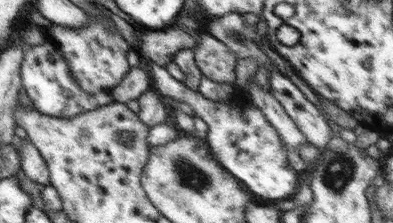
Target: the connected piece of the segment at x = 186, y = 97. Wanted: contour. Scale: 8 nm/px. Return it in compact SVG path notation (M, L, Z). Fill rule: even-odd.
M142 56L142 65L148 68L152 78L151 88L157 90L165 99L174 99L187 103L198 118L201 118L208 126L206 134L206 143L210 148L212 156L220 163L220 165L227 169L235 178L237 178L243 186L253 193L255 196L273 200L285 200L293 198L299 190L299 180L297 179L298 172L290 165L289 158L287 158L287 147L281 144L279 133L273 128L264 117L265 114L251 104L250 108L246 105L231 108L230 101L225 103L213 102L205 95L202 95L196 90L187 88L181 81L173 78L163 66Z

